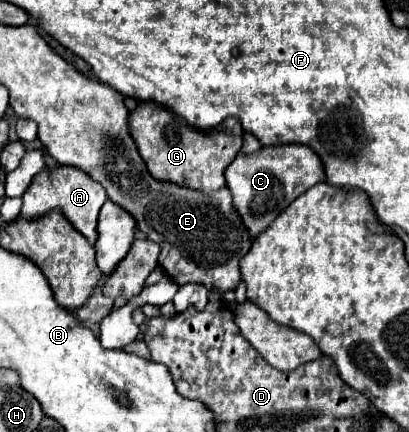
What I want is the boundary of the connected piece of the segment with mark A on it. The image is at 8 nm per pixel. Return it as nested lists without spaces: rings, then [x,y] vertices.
[[[61,165],[57,169],[45,169],[39,175],[35,175],[33,183],[29,185],[29,189],[23,195],[21,215],[25,215],[25,219],[31,221],[31,219],[39,219],[41,215],[47,215],[53,209],[61,209],[61,213],[69,219],[69,223],[81,235],[85,235],[91,245],[95,245],[95,241],[97,241],[97,217],[99,217],[99,211],[101,211],[105,201],[107,201],[107,193],[99,183],[95,183],[89,175],[85,175],[77,167]]]

